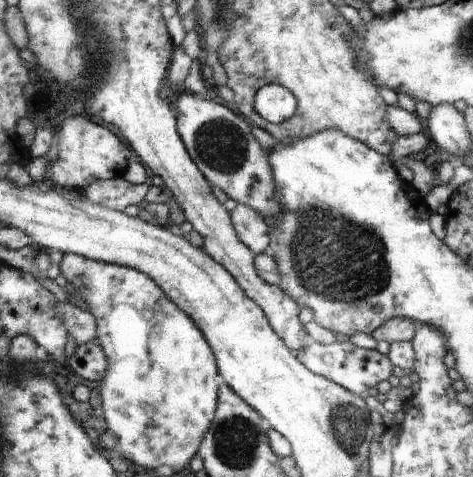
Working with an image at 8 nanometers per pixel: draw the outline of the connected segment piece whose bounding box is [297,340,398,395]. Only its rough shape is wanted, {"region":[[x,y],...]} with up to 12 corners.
{"region":[[310,340],[297,356],[359,395],[398,373],[387,355]]}

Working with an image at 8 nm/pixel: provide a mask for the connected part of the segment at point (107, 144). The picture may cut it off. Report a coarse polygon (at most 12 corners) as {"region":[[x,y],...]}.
{"region":[[86,116],[61,122],[47,176],[83,192],[142,160]]}

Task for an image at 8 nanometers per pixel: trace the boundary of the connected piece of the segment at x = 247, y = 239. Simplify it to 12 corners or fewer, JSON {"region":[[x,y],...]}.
{"region":[[238,203],[231,215],[239,239],[256,255],[270,249],[263,216]]}

